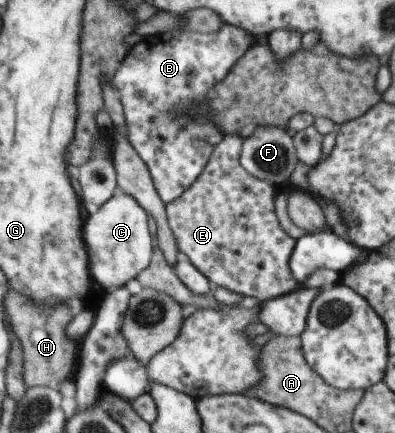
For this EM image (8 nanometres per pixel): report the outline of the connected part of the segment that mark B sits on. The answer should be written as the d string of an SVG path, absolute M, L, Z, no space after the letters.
M222 24L210 33L180 32L144 37L131 47L115 72L112 83L126 122L127 142L144 162L152 185L164 205L178 198L199 177L216 145L222 141L223 133L217 128L216 121L205 118L197 110L197 104L207 97L215 84L223 81L229 70L250 49L251 36L241 27Z

